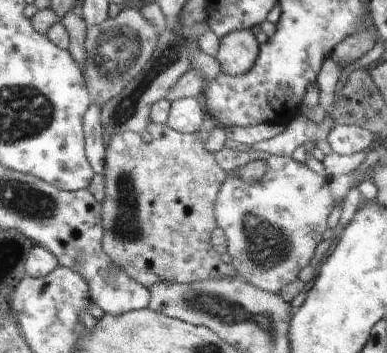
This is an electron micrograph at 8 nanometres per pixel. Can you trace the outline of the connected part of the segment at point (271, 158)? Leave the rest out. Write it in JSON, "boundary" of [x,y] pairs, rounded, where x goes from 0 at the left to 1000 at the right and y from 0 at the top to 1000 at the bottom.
{"boundary":[[[574,419],[556,431],[556,448],[587,487],[651,453],[687,456],[690,482],[672,518],[630,518],[599,501],[574,524],[553,609],[561,643],[587,677],[587,714],[599,725],[597,754],[612,779],[667,819],[718,836],[798,751],[811,705],[832,683],[832,660],[850,646],[848,612],[866,581],[850,504],[822,496],[755,442],[716,442],[672,425],[625,431]]]}

